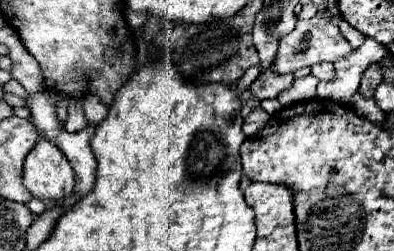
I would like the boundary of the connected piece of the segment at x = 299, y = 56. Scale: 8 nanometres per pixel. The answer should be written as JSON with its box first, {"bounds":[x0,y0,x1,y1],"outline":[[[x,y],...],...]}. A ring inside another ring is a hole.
{"bounds":[271,17,353,75],"outline":[[[313,17],[309,21],[299,19],[295,29],[287,33],[285,37],[281,37],[277,55],[271,63],[271,71],[277,75],[287,75],[287,73],[295,73],[297,69],[311,67],[321,61],[337,61],[341,57],[347,57],[351,51],[353,49],[349,41],[339,33],[339,27],[335,27],[327,17]]]}

